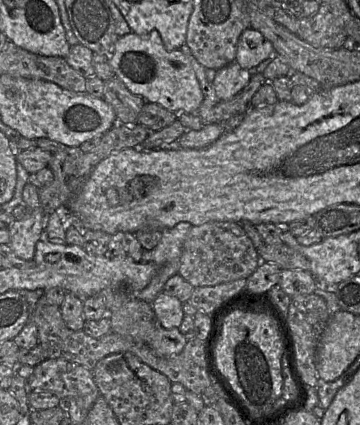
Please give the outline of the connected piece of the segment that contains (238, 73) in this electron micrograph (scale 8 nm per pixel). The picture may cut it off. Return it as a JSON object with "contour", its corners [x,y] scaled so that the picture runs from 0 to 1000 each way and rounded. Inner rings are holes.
{"contour":[[[647,146],[600,169],[589,205],[608,238],[633,238],[656,226],[692,193],[700,167]]]}

